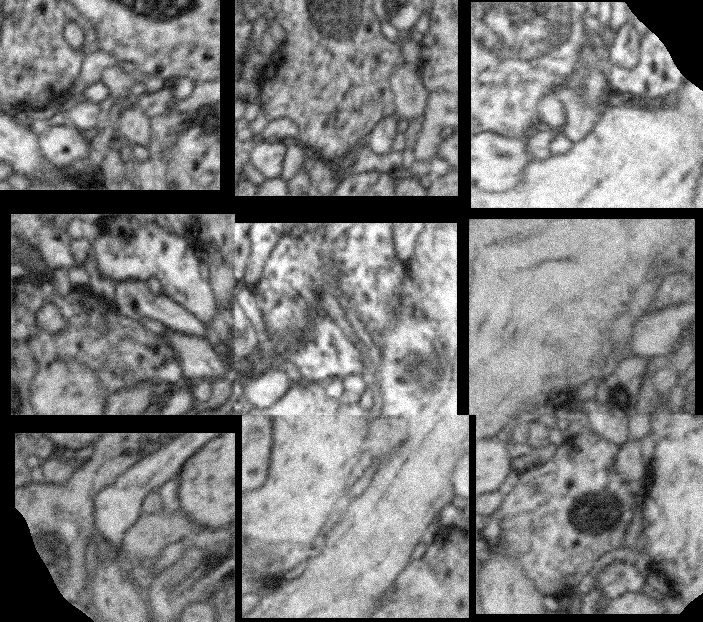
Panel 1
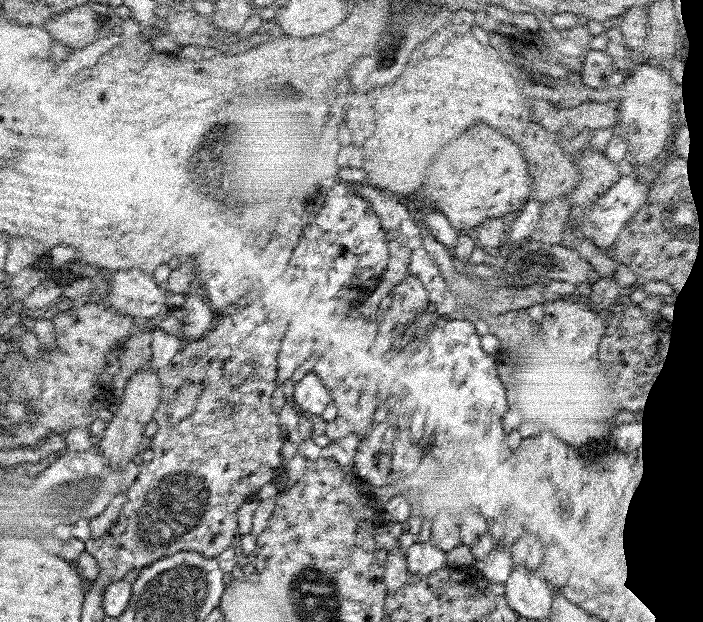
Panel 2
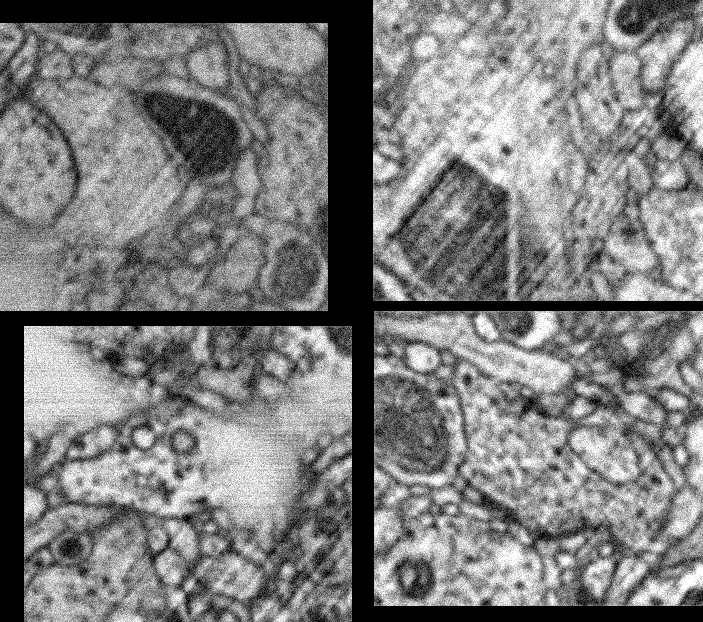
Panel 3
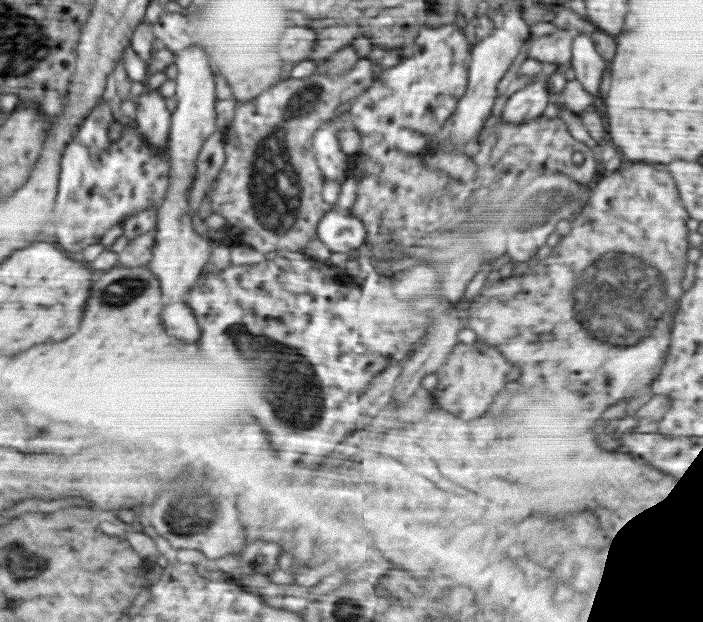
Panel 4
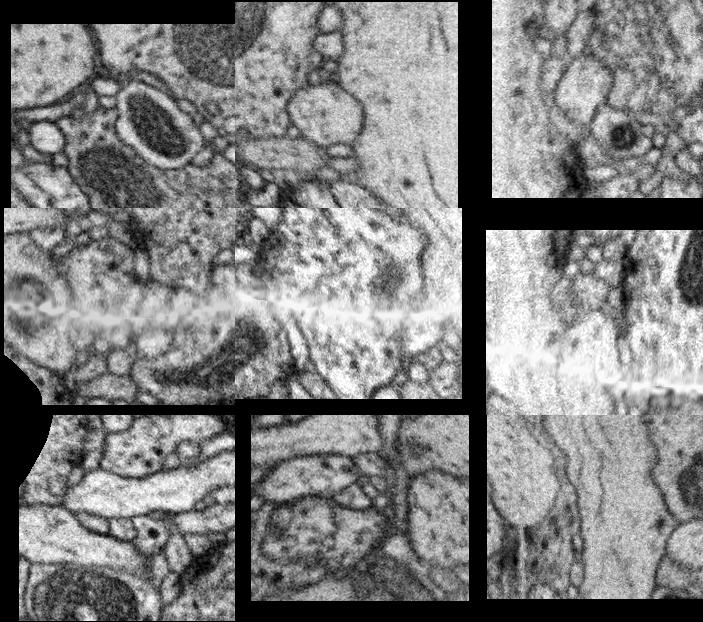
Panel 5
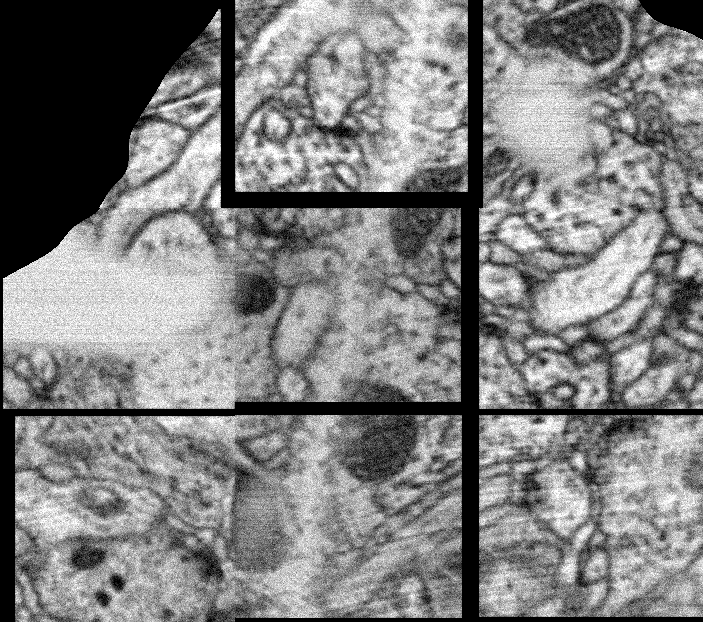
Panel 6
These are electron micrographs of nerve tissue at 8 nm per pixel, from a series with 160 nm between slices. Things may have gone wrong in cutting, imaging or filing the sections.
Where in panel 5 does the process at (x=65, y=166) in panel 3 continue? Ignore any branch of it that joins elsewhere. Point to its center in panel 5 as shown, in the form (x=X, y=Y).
(x=451, y=520)

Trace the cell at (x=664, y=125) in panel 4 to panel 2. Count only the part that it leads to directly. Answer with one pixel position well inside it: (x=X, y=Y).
(x=33, y=604)

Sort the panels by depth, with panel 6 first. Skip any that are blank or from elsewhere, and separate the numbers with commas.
6, 4, 5, 1, 2, 3

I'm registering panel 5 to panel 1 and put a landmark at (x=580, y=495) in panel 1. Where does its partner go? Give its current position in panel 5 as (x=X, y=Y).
(x=673, y=275)

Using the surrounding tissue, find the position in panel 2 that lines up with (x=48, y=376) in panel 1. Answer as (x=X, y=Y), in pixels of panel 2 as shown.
(x=586, y=344)

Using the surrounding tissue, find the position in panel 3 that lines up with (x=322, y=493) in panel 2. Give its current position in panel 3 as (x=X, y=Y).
(x=504, y=580)

